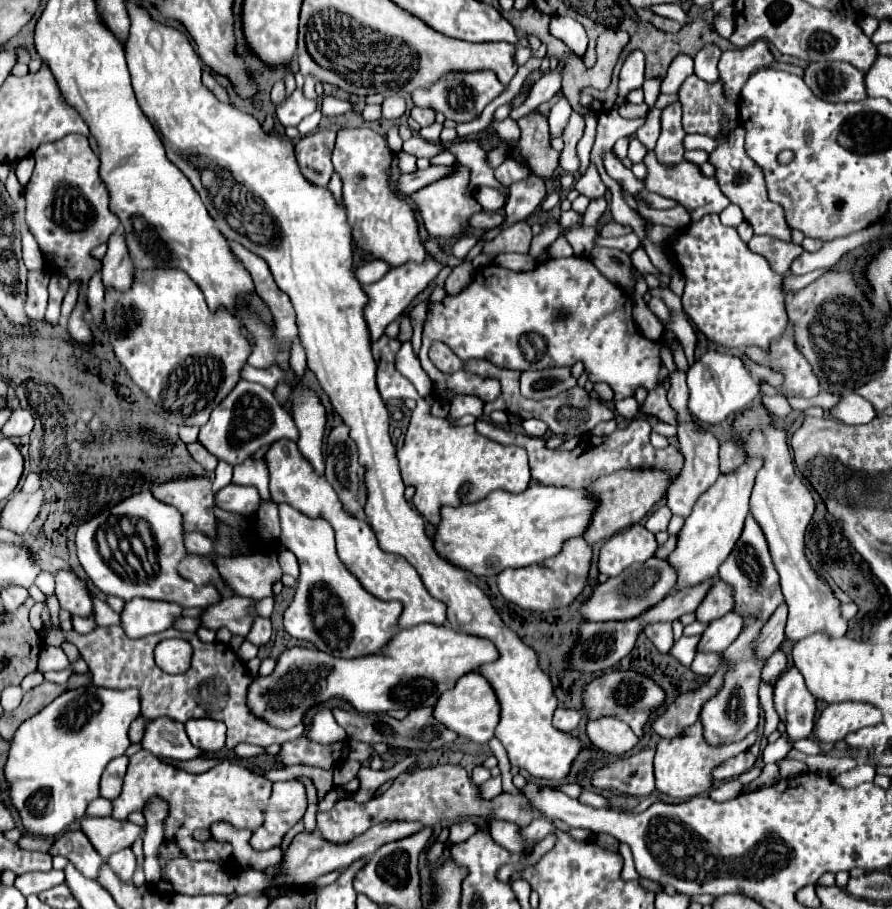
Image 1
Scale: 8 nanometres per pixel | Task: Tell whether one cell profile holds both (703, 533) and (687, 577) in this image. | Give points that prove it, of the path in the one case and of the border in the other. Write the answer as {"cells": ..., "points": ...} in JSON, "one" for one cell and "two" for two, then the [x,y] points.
{"cells":"one","points":[[702,559]]}

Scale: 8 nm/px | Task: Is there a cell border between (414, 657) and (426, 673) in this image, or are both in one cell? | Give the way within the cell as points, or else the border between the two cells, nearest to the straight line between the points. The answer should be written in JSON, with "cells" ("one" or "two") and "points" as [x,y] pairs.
{"cells":"one","points":[[428,660]]}

